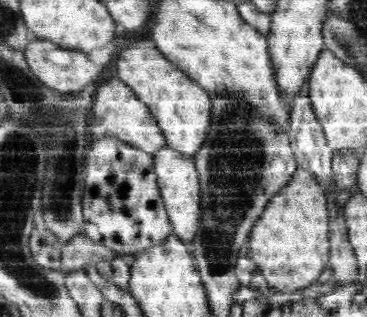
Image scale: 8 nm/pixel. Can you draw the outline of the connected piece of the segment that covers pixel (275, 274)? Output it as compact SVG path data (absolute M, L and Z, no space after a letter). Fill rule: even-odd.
M298 169L280 193L270 199L264 214L254 225L248 238L250 258L258 265L266 284L274 292L298 292L302 288L308 288L315 281L326 278L330 260L329 232L327 198L322 187L310 171Z

